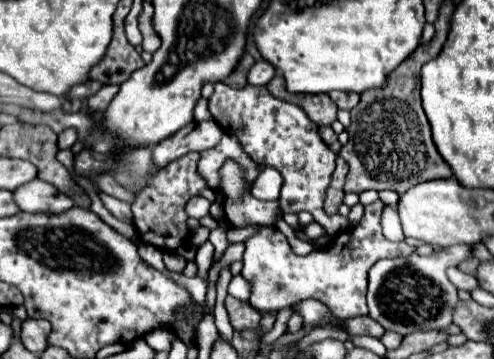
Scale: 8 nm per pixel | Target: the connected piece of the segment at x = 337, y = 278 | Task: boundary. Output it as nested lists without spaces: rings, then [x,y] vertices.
[[[376,200],[366,206],[360,224],[352,230],[344,230],[330,248],[312,250],[308,256],[298,256],[292,252],[286,236],[270,226],[260,226],[260,232],[246,240],[244,268],[242,276],[252,284],[250,304],[260,310],[274,311],[289,307],[299,301],[313,298],[326,304],[328,310],[338,318],[366,316],[366,276],[368,270],[382,258],[398,258],[414,252],[406,242],[388,242],[382,236],[380,214],[384,204]]]

